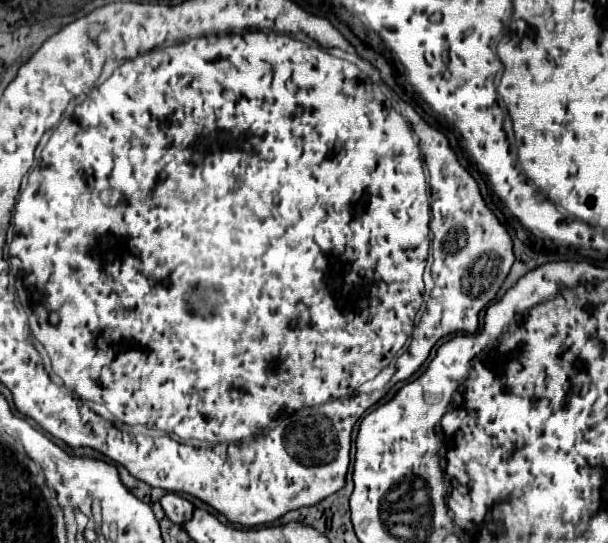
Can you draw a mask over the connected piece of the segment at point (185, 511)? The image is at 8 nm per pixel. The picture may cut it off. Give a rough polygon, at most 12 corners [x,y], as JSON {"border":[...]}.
{"border":[[165,494],[161,498],[167,518],[181,526],[191,520],[193,502]]}

